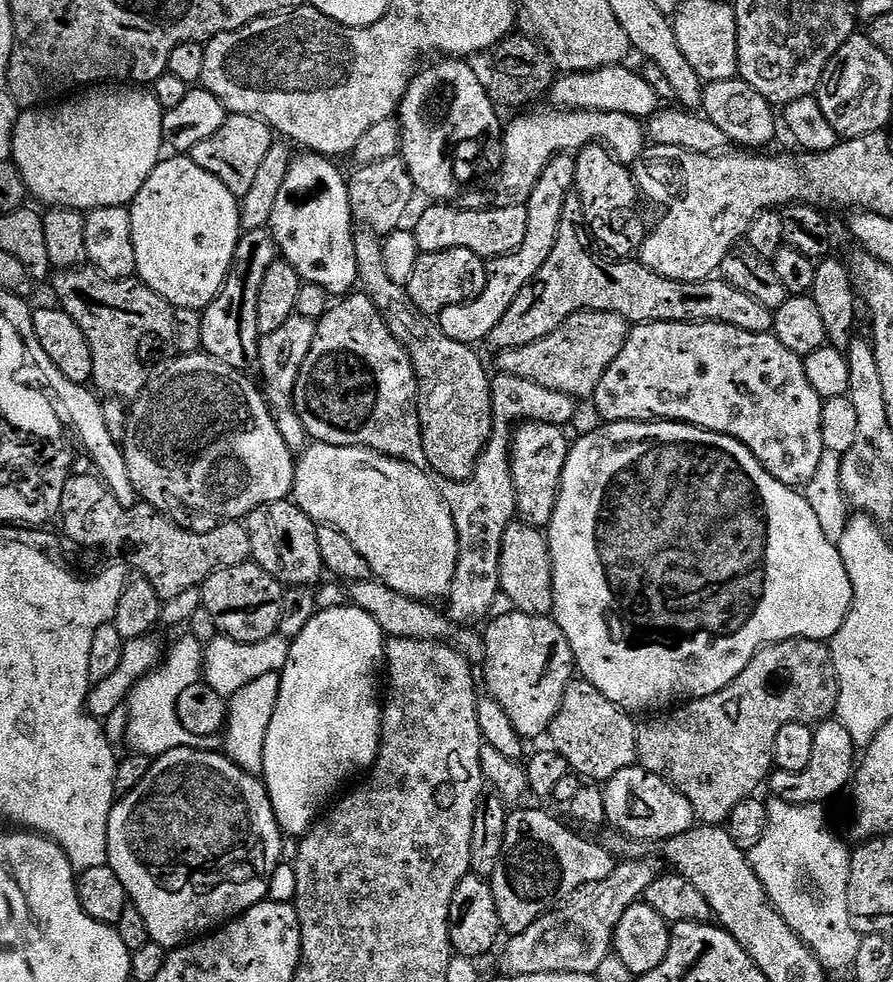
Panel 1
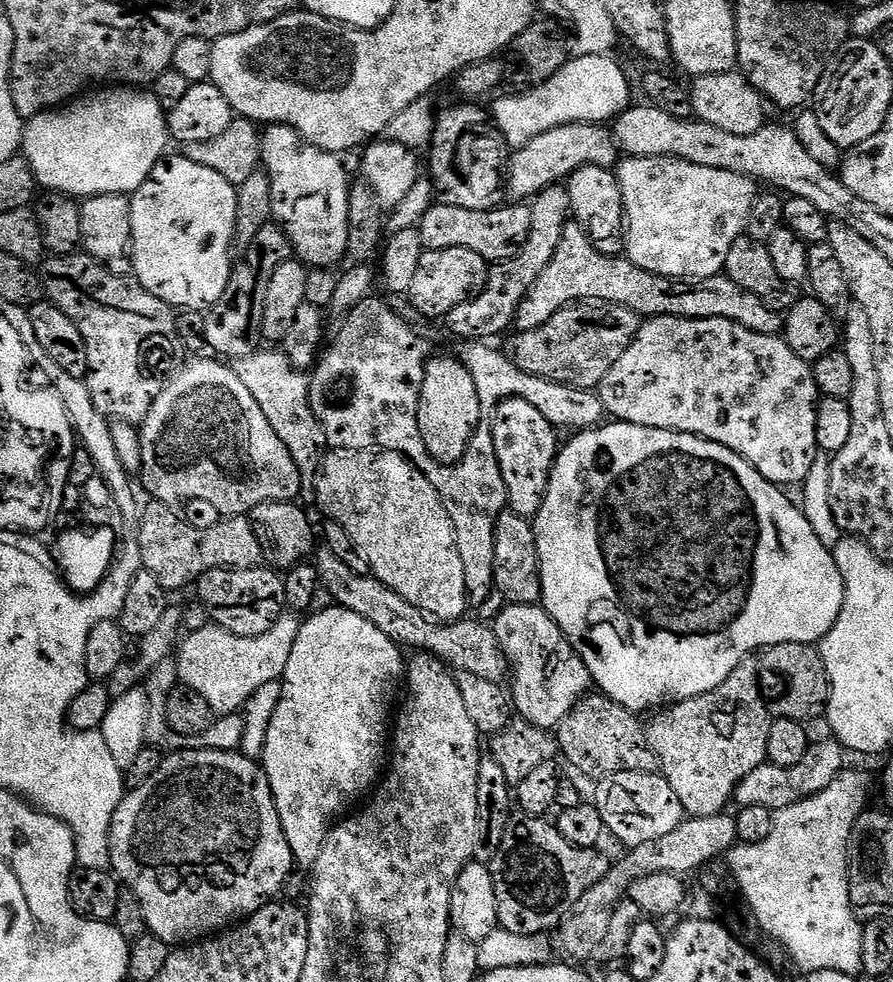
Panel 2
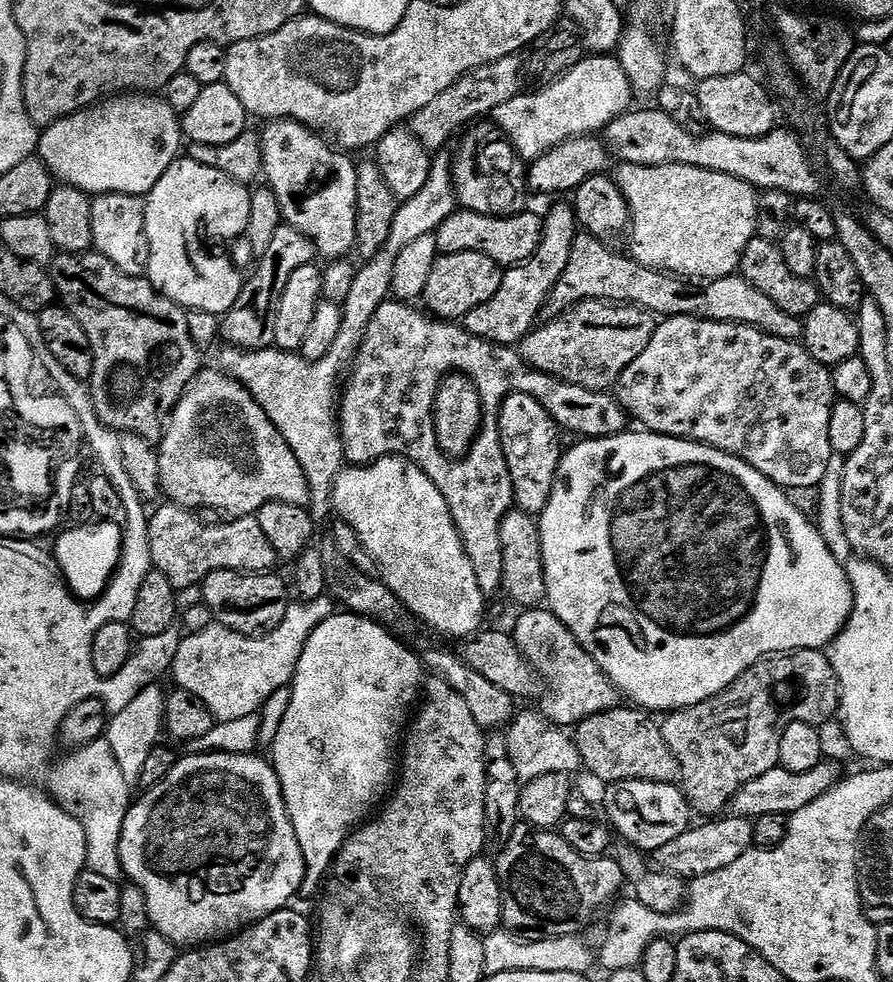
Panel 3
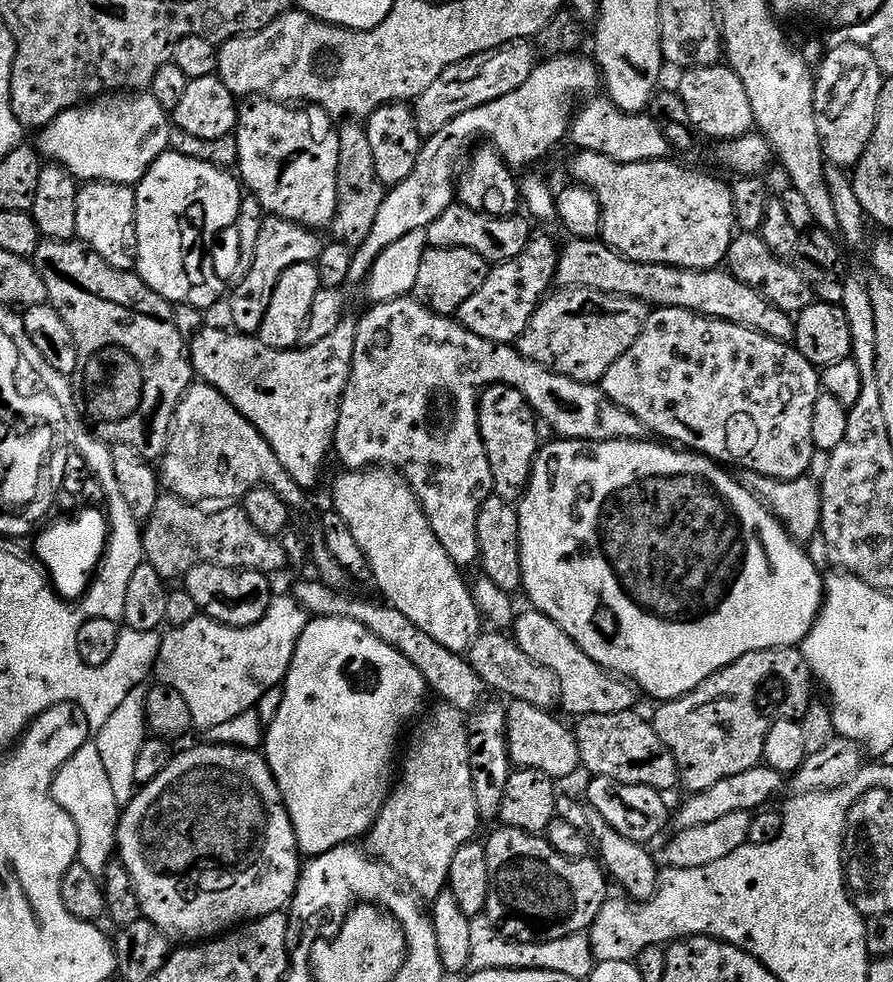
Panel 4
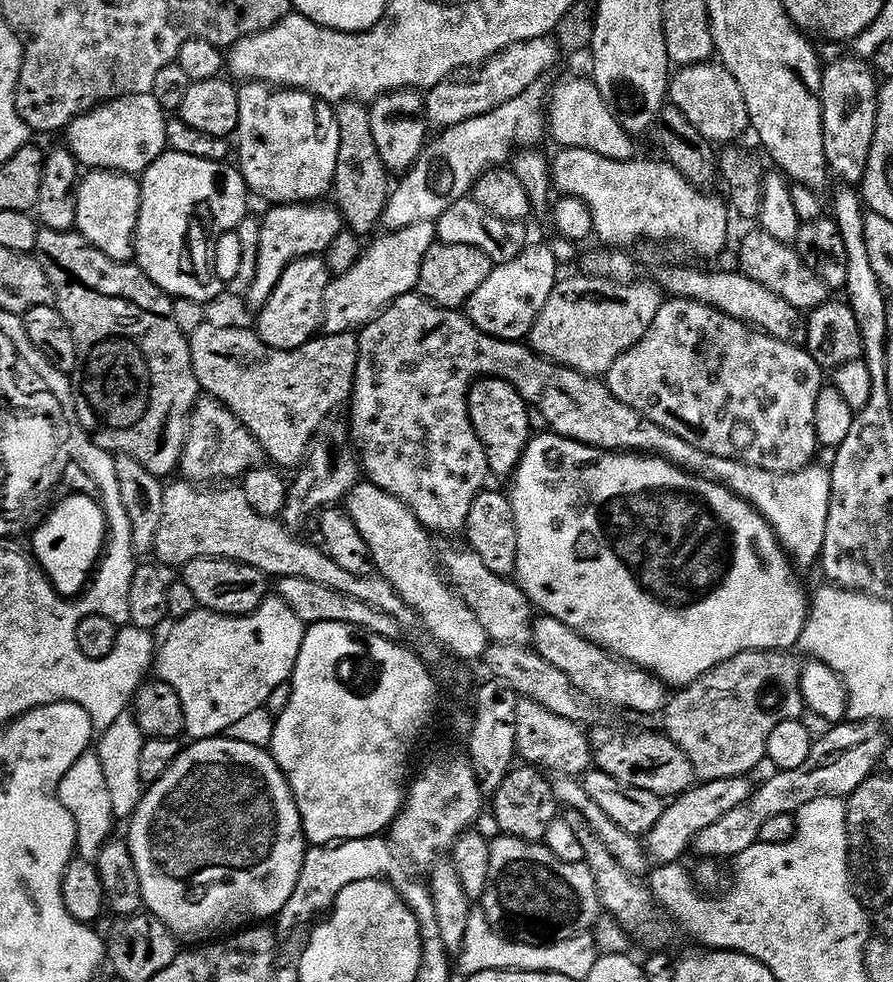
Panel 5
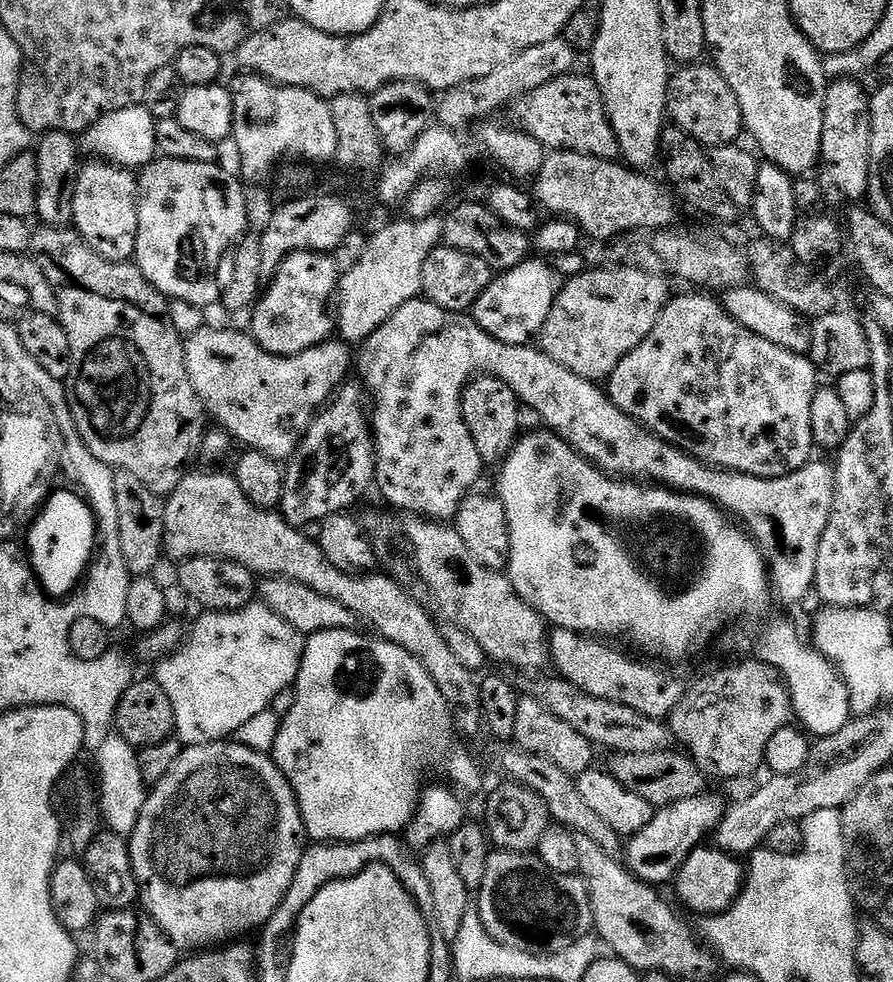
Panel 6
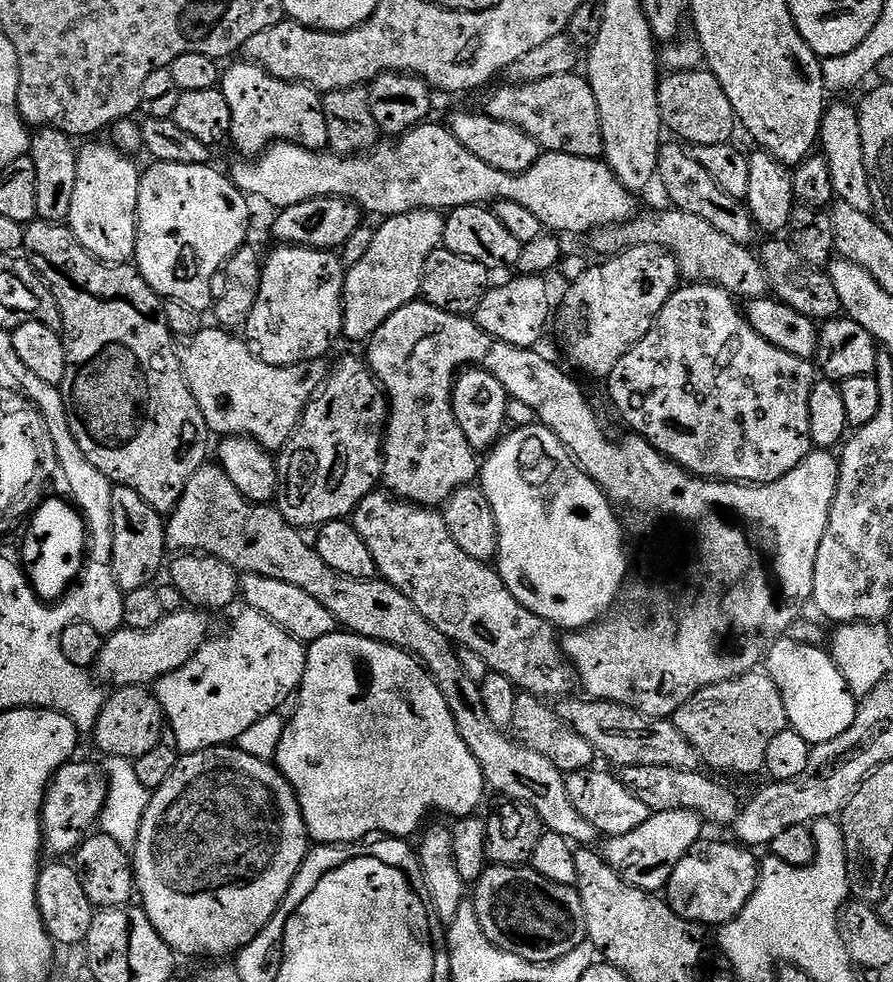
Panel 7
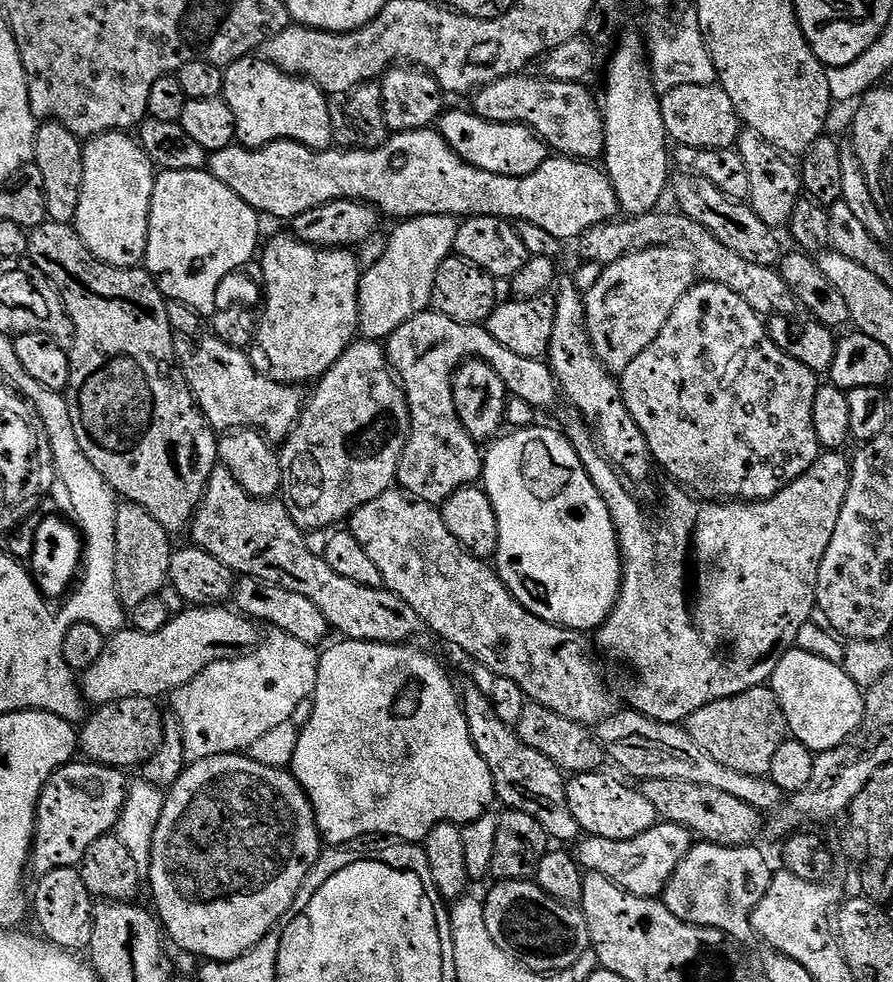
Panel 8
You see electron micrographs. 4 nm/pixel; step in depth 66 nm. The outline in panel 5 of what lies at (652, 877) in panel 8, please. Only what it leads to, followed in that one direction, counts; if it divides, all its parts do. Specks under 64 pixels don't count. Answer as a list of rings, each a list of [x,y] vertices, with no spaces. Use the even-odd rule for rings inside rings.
[[[732,777],[703,781],[675,797],[664,809],[654,830],[648,833],[645,849],[648,858],[655,864],[677,863],[686,850],[689,851],[694,837],[702,830],[716,824],[728,812],[744,804],[754,793],[754,786],[747,777]]]

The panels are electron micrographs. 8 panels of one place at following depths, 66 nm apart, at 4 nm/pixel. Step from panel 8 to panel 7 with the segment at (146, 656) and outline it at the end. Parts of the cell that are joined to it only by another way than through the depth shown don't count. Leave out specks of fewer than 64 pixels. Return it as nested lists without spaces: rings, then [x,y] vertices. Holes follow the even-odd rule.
[[[203,611],[172,612],[150,630],[134,630],[124,626],[109,635],[100,652],[98,669],[116,686],[148,686],[166,674],[178,670],[209,639],[208,620]]]

